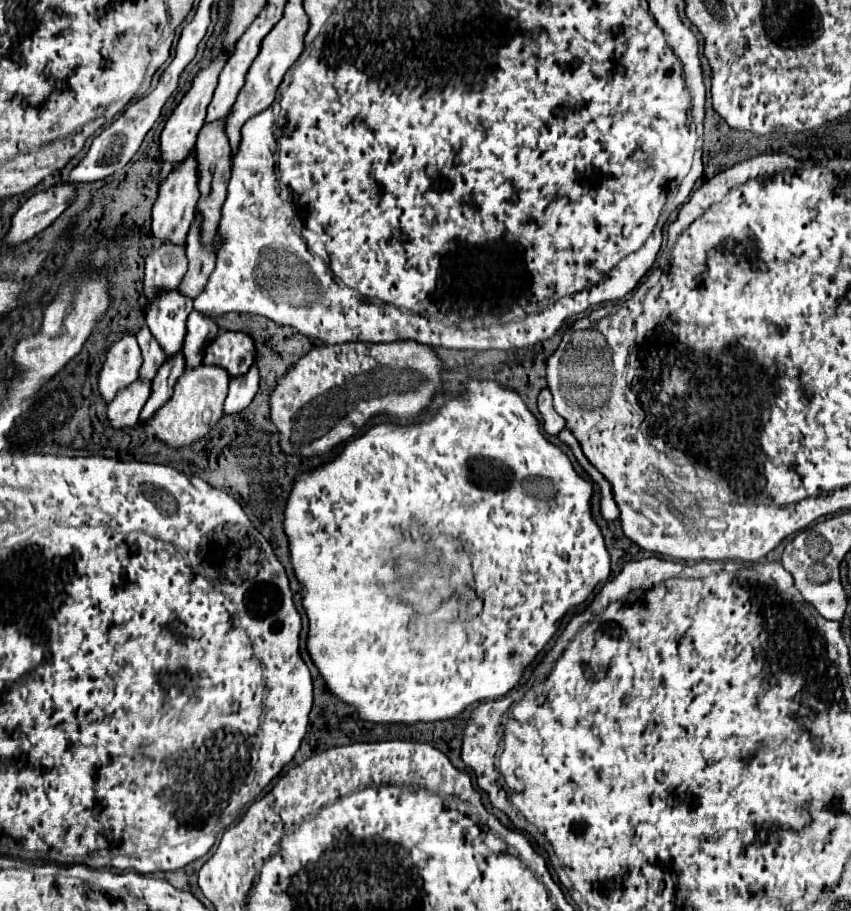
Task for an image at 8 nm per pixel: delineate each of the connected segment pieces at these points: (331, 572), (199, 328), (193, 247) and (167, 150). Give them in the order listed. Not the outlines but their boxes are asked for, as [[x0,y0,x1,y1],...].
[[285,380,611,724],[183,310,217,368],[179,216,215,298],[159,54,227,168]]

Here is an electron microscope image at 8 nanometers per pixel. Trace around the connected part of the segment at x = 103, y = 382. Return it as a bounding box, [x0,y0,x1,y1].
[99,334,143,402]

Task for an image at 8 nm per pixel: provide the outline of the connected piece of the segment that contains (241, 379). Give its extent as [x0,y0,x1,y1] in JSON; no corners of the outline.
[223,366,259,414]

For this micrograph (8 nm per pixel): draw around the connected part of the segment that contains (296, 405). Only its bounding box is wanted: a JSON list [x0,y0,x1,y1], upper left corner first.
[269,340,443,458]

